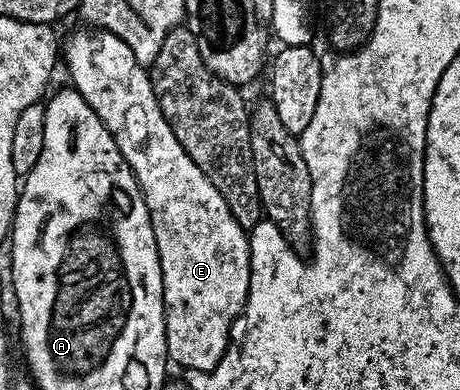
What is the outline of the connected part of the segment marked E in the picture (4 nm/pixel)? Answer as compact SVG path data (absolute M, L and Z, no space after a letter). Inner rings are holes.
M82 27L67 37L62 46L62 60L67 60L70 84L97 111L101 123L113 135L125 163L133 171L151 216L153 235L157 239L157 255L161 263L163 280L163 314L167 332L167 355L172 362L184 365L184 370L210 373L225 355L231 330L238 322L247 296L251 278L251 243L248 230L242 229L233 219L231 209L221 199L221 191L209 183L205 171L189 159L185 147L177 143L177 135L163 118L161 107L151 86L151 74L137 63L131 45L108 29Z

